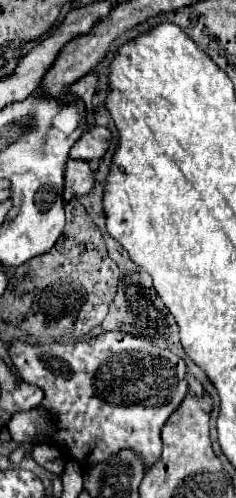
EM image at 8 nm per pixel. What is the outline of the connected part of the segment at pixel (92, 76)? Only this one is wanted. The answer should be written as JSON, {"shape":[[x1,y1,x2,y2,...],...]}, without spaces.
{"shape":[[91,71,85,77,81,77,79,81,75,81,67,91,73,93,77,99,93,99,97,89,97,73]]}

